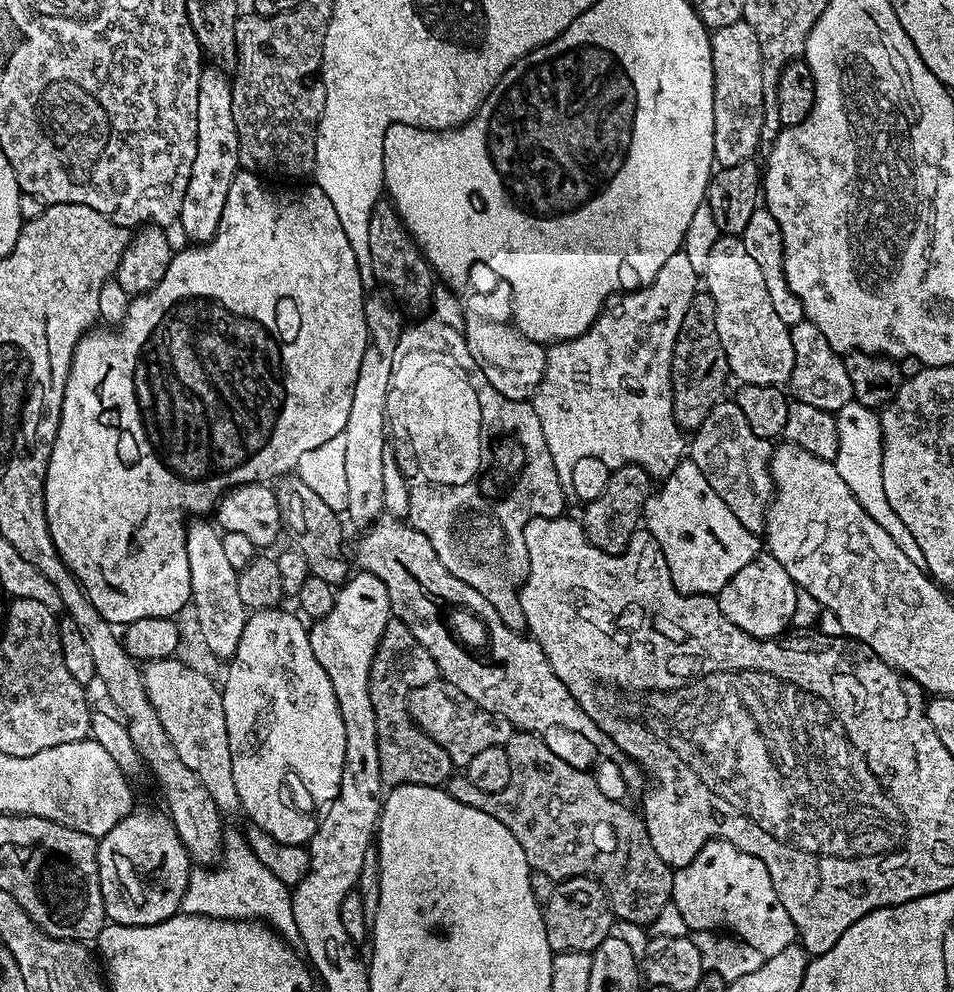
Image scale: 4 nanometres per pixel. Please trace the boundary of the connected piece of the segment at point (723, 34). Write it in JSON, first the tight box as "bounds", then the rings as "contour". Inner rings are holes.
{"bounds":[711,20,764,168],"contour":[[[743,20],[711,33],[714,70],[714,154],[720,168],[738,166],[755,157],[764,132],[764,71],[758,34]]]}

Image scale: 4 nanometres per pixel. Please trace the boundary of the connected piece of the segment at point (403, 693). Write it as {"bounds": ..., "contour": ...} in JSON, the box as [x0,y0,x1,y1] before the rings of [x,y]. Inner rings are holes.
{"bounds":[368,619,453,786],"contour":[[[398,619],[388,621],[384,637],[376,647],[376,653],[370,666],[368,685],[370,702],[374,706],[376,723],[376,745],[380,763],[380,782],[384,786],[401,784],[421,784],[422,786],[444,786],[449,776],[453,775],[452,759],[430,738],[420,731],[408,713],[408,695],[418,686],[441,679],[434,658],[426,651],[426,646],[410,634],[406,625]]]}

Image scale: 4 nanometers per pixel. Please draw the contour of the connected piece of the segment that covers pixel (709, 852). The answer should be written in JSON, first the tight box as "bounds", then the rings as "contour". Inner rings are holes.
{"bounds":[672,840,797,956],"contour":[[[707,840],[698,850],[695,858],[685,868],[675,869],[672,878],[672,899],[676,912],[689,924],[689,929],[697,932],[727,930],[739,939],[746,941],[763,956],[782,954],[786,946],[797,943],[796,927],[786,914],[786,906],[778,898],[772,881],[772,870],[767,868],[754,854],[746,854],[729,840]]]}

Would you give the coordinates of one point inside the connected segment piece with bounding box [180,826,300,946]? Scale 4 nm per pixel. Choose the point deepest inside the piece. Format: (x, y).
(239, 887)

